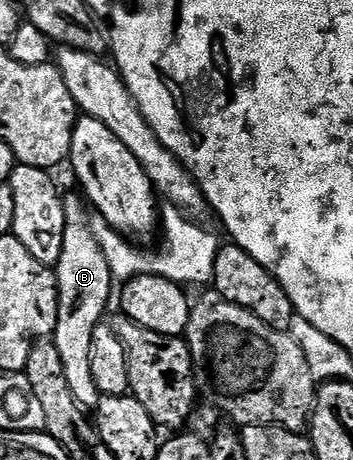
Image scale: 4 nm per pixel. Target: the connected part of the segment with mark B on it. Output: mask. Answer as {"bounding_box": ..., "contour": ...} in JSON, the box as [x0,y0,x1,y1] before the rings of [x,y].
{"bounding_box":[53,198,113,410],"contour":[[[67,198],[63,201],[65,242],[61,242],[61,258],[53,265],[59,283],[57,326],[53,333],[53,342],[57,346],[57,354],[61,354],[61,366],[65,366],[65,378],[69,378],[69,390],[73,398],[84,409],[91,410],[98,404],[101,394],[97,390],[97,382],[93,382],[89,349],[93,346],[93,330],[97,330],[97,326],[104,323],[108,315],[107,303],[111,300],[113,277],[109,262],[99,245],[96,229],[91,229],[91,220],[87,217],[88,209],[84,201],[79,200]]]}

